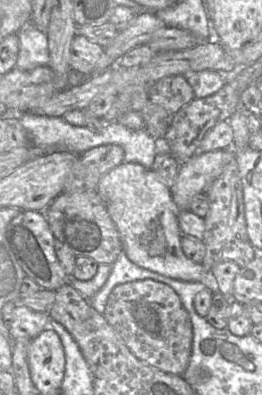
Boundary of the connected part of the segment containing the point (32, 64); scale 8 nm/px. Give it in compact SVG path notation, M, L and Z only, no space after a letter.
M29 23L17 34L19 37L19 53L16 68L29 71L49 65L50 53L46 32L38 30Z

